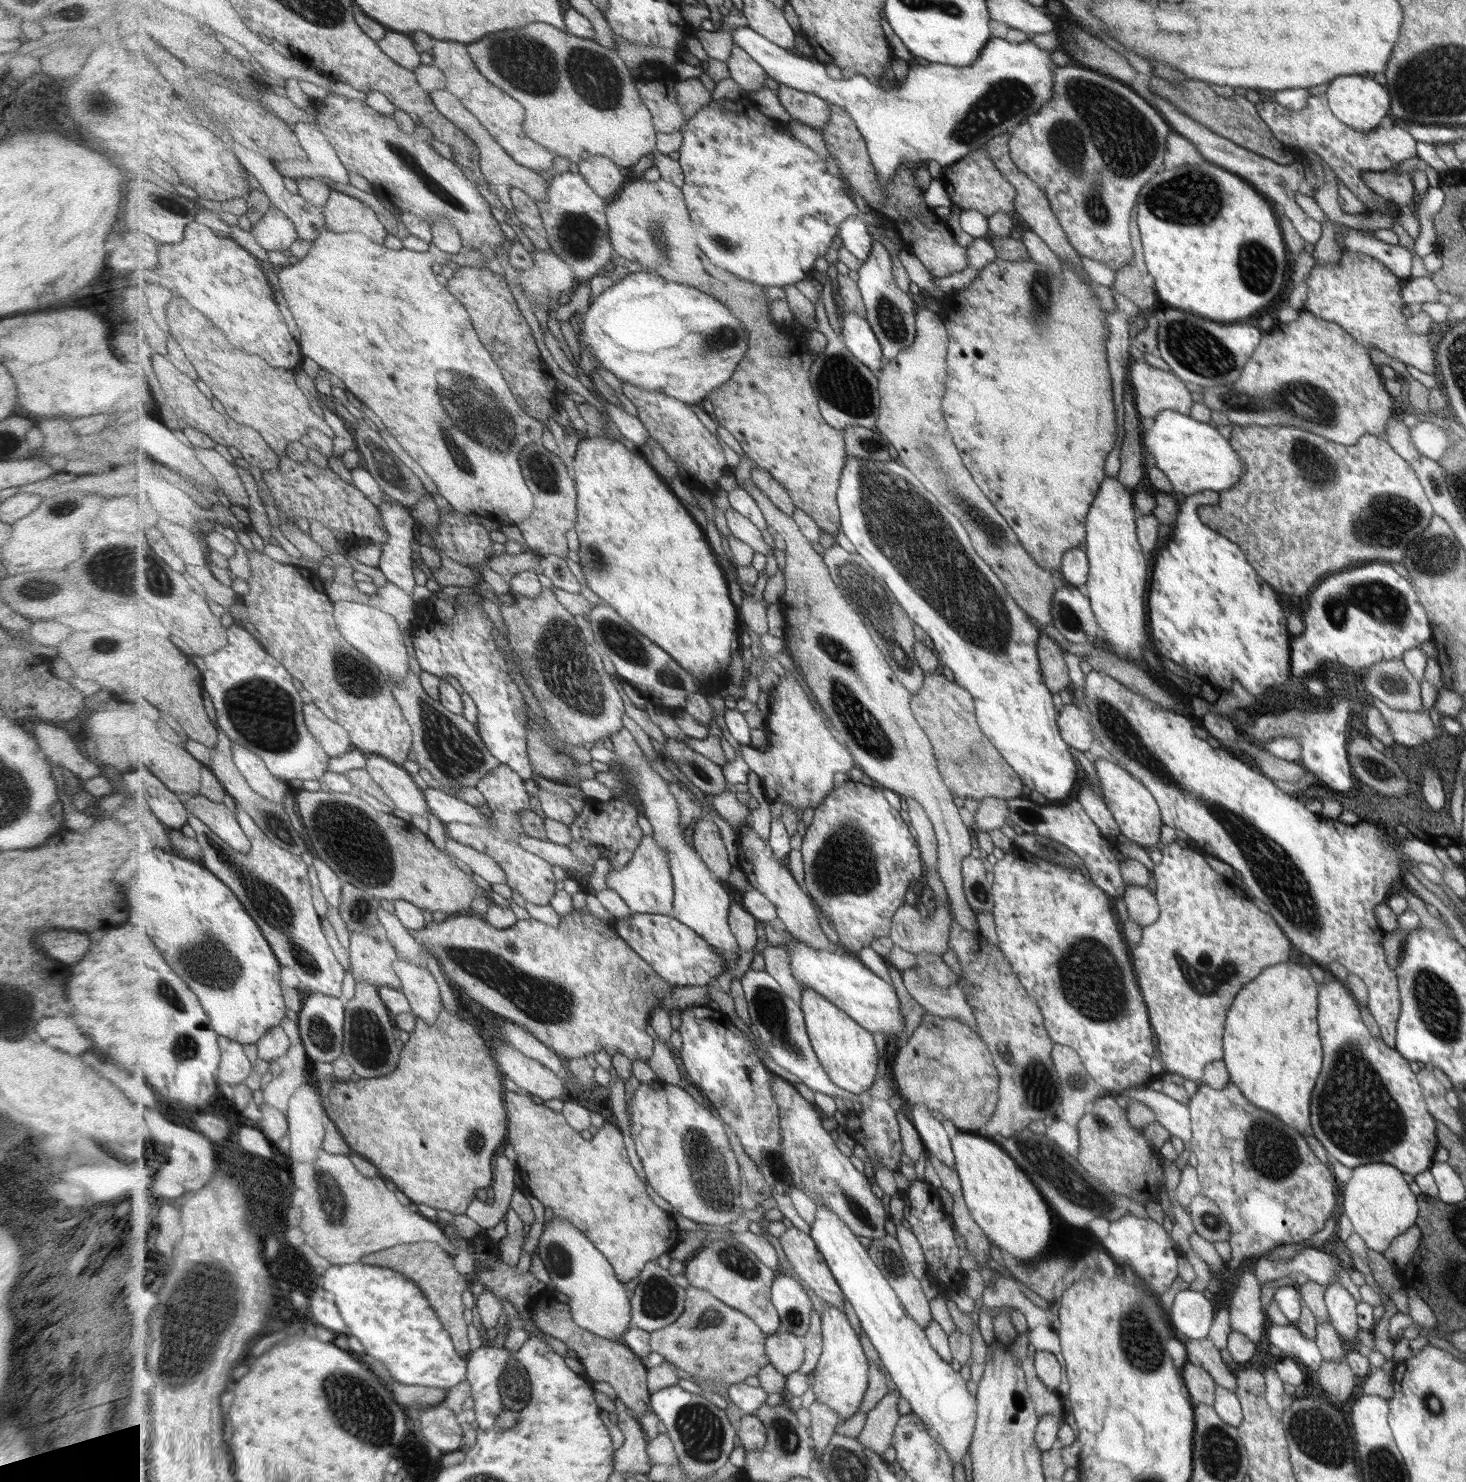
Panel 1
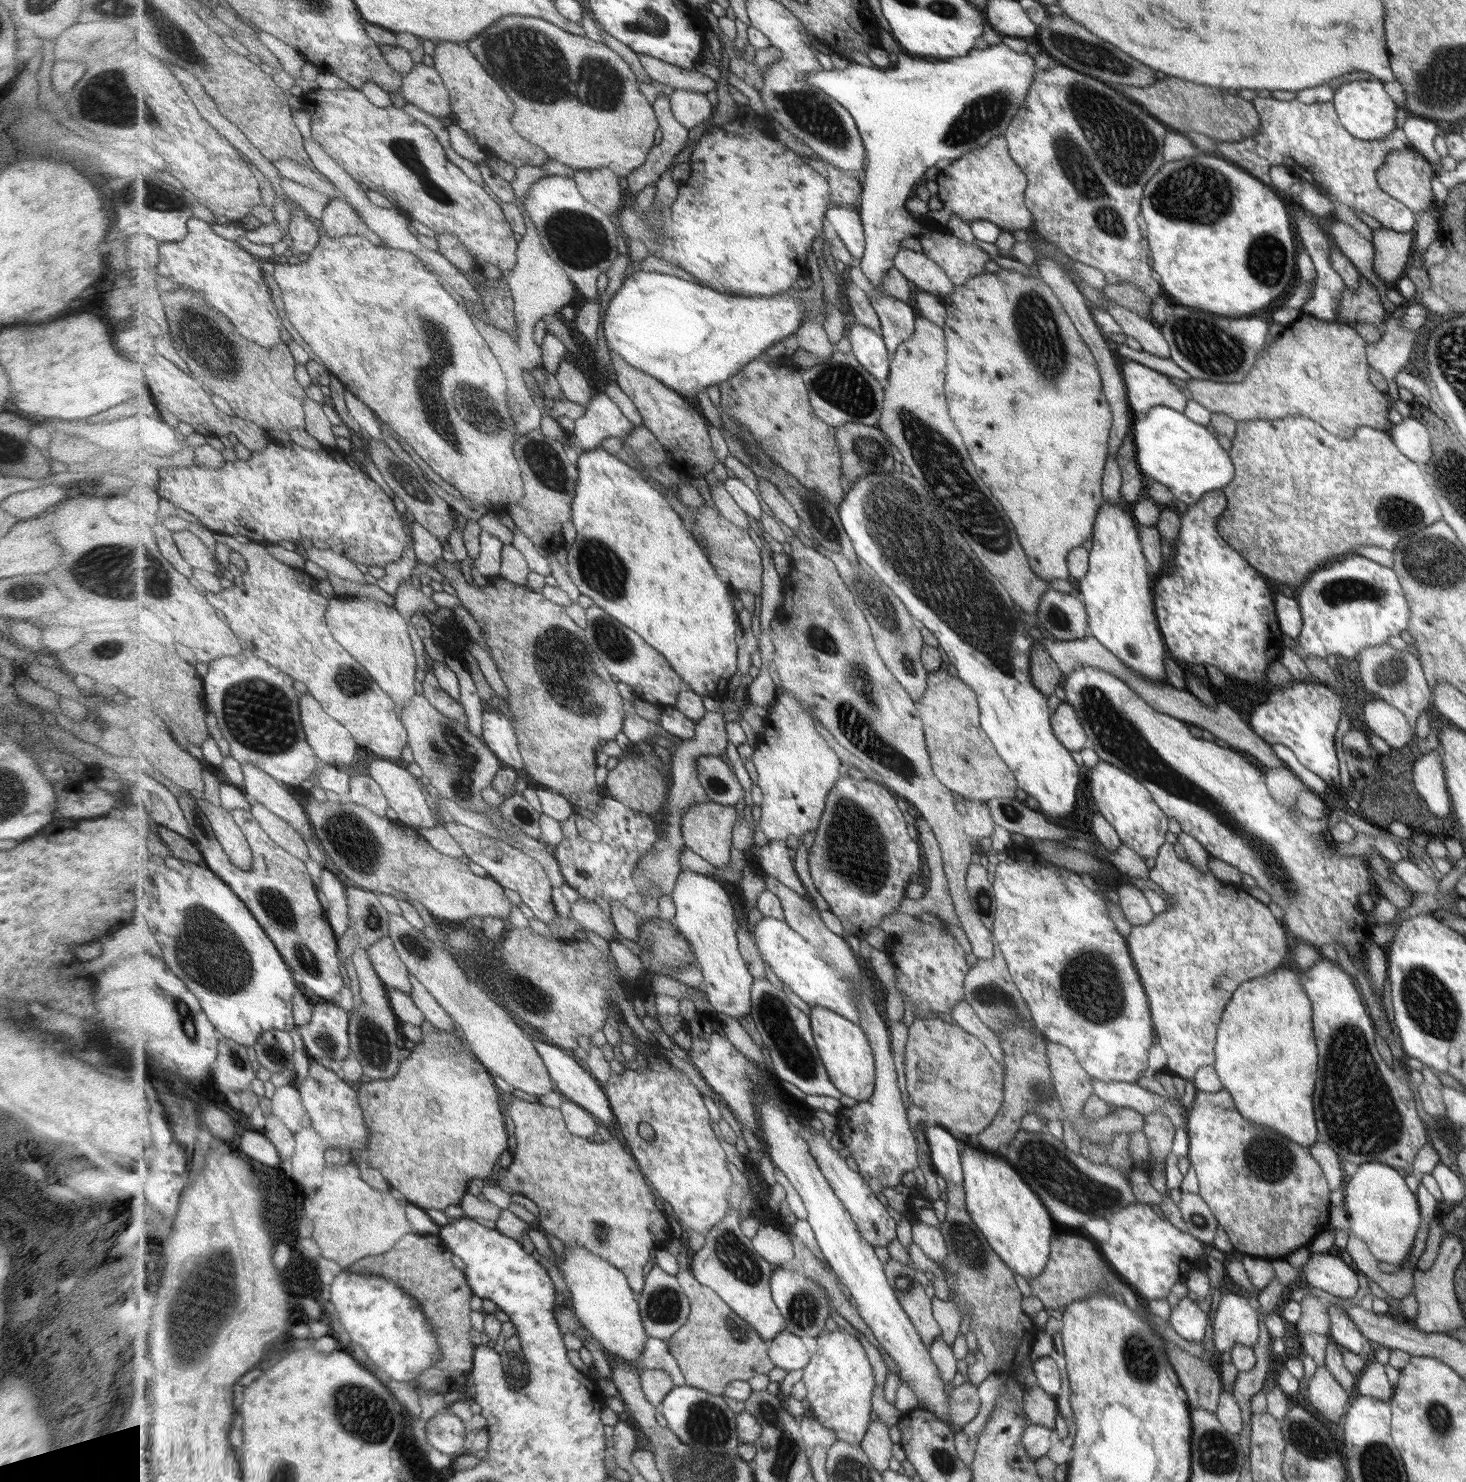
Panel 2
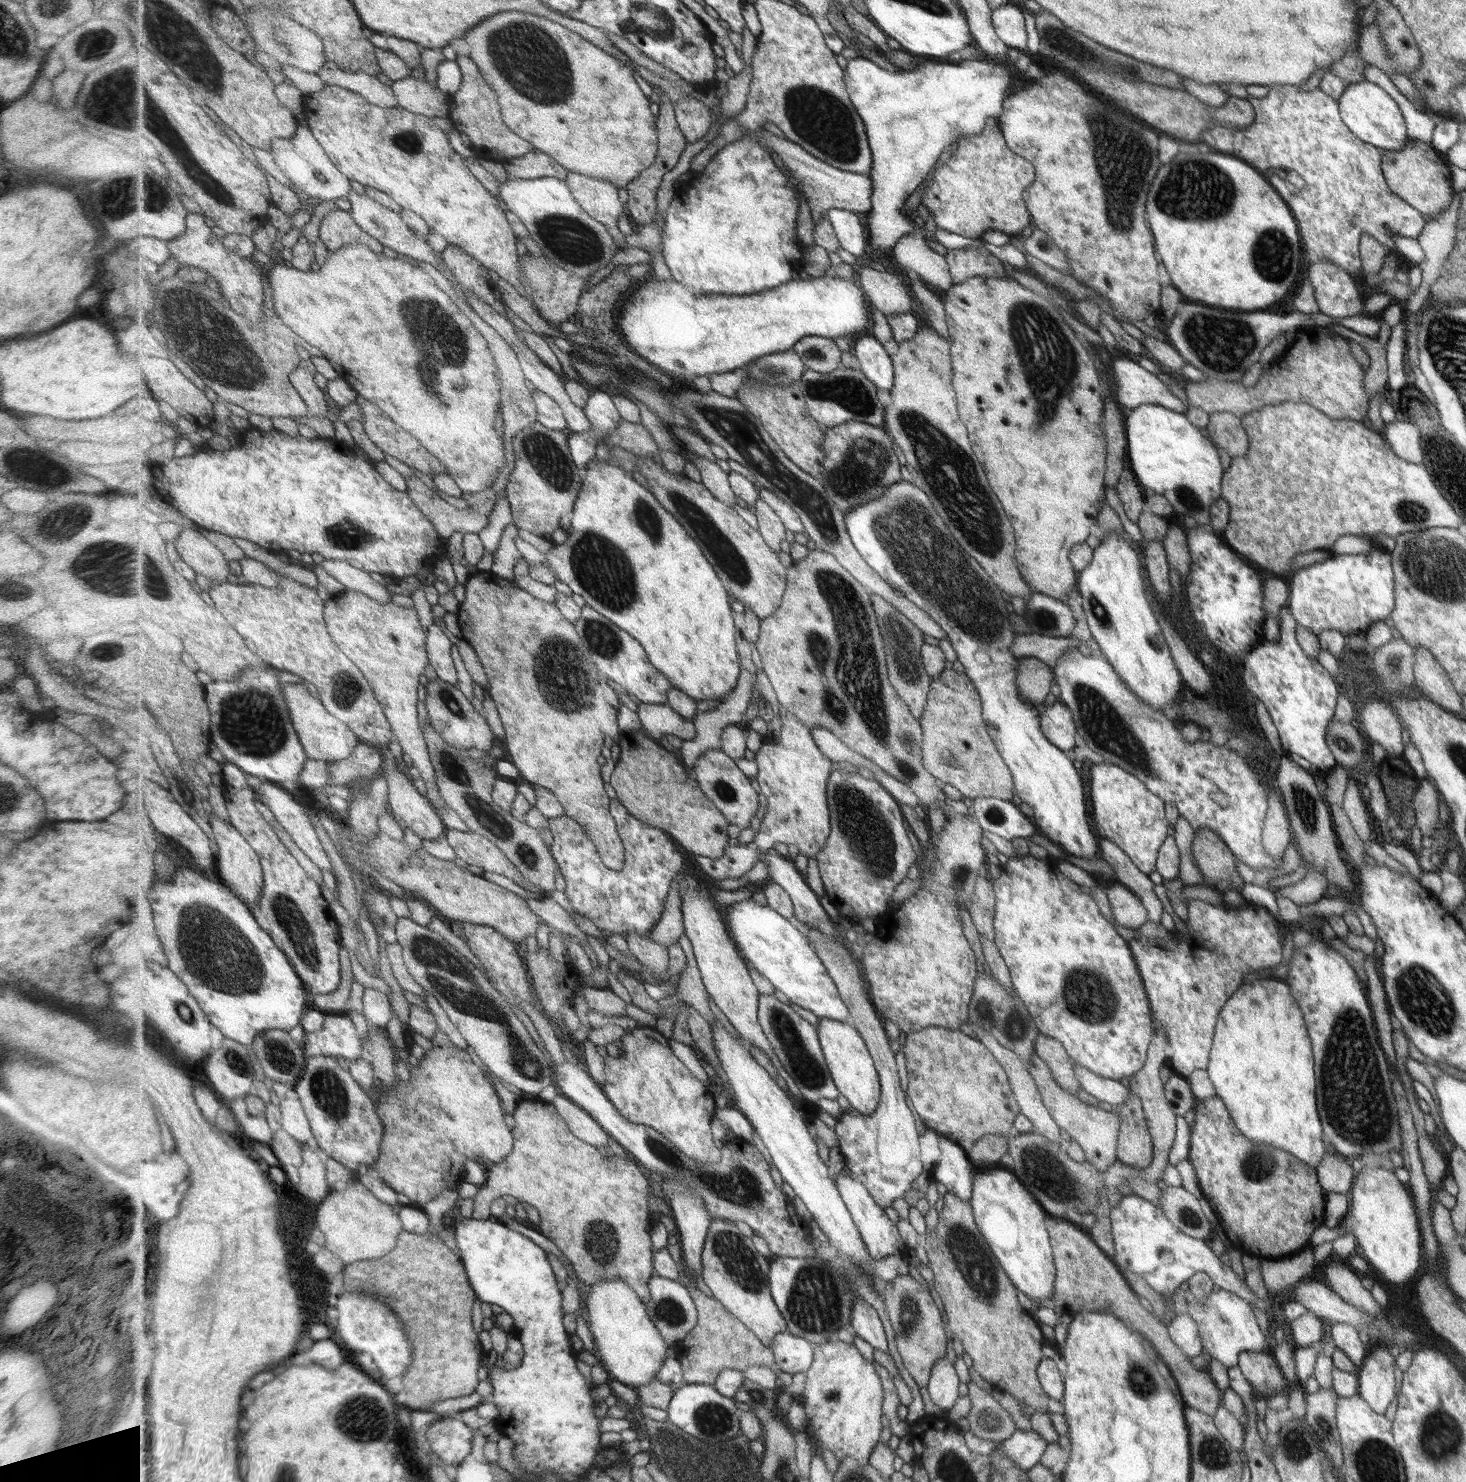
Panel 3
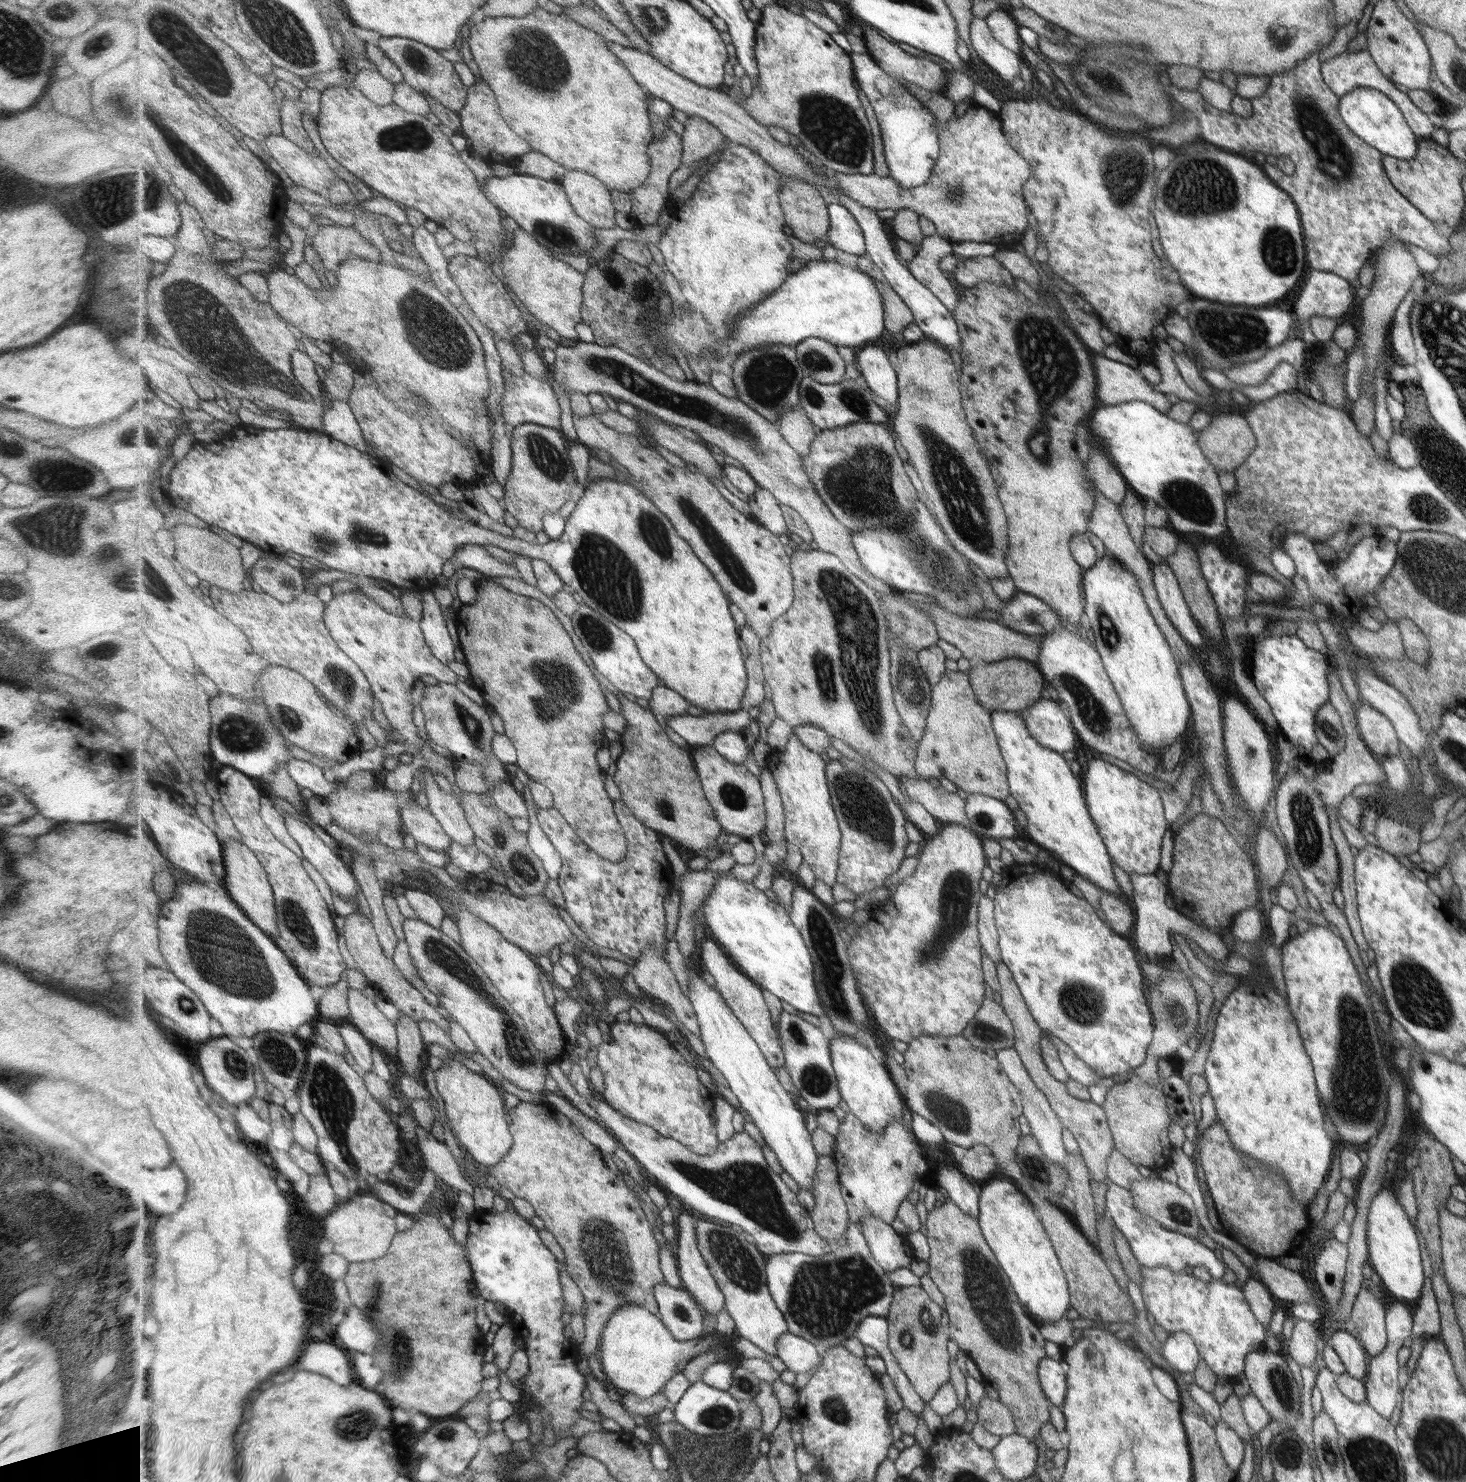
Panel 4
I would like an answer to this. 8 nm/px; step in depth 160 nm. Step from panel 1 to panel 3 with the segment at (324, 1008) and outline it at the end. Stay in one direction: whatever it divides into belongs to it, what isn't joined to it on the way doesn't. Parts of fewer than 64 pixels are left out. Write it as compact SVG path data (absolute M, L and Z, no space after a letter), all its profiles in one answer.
M327 1014L325 1024L317 1032L305 1032L308 1048L328 1057L341 1056L352 1062L365 1056L362 1038L353 1020L346 1014Z

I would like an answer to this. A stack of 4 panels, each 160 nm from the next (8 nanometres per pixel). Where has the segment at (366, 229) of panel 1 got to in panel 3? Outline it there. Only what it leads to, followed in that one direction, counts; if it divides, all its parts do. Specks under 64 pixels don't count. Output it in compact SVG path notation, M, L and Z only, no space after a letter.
M332 210L324 216L319 228L319 237L329 252L355 243L370 246L376 253L383 252L384 244L365 232L345 210Z

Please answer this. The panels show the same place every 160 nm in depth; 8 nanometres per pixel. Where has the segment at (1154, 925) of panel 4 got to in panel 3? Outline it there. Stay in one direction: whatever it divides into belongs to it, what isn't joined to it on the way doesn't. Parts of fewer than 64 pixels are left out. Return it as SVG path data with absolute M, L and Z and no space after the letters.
M1101 834L1099 848L1103 860L1113 869L1116 882L1127 887L1127 890L1130 890L1135 898L1139 899L1139 902L1142 902L1149 922L1159 923L1162 906L1153 892L1153 883L1149 880L1149 876L1142 874L1129 860L1129 857L1120 848L1117 848L1113 841L1103 837L1103 834Z

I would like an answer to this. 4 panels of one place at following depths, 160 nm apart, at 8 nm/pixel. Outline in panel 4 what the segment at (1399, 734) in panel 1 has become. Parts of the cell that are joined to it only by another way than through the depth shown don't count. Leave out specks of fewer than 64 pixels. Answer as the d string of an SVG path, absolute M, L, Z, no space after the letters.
M1365 702L1358 703L1355 709L1356 727L1364 745L1377 756L1398 754L1399 740L1390 719Z

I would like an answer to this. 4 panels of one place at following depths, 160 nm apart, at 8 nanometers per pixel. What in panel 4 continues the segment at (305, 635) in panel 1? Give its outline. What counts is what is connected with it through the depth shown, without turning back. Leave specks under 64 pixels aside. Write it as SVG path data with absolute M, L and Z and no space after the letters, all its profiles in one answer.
M212 585L210 589L210 598L213 606L229 620L232 620L238 627L249 637L254 649L269 660L270 664L279 666L287 666L300 672L307 680L309 680L322 693L326 700L330 701L336 708L338 713L347 716L351 722L358 726L364 724L364 718L370 716L375 708L375 696L372 691L367 675L343 652L342 647L332 637L330 630L327 628L324 614L326 611L326 603L315 593L308 590L305 593L298 594L291 602L284 603L277 600L274 596L253 590L245 590L239 592L228 591L227 589Z

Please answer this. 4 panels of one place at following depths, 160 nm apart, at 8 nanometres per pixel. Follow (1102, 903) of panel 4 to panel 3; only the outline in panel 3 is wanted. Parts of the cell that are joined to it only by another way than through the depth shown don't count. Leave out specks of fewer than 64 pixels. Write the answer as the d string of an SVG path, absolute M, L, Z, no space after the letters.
M1117 883L1104 891L1117 924L1133 931L1143 928L1143 923L1148 921L1147 911L1127 887Z

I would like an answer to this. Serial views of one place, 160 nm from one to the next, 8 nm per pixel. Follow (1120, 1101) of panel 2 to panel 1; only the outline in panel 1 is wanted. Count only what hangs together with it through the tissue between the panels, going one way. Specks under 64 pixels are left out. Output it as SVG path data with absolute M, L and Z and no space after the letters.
M1147 1088L1135 1090L1120 1090L1111 1095L1120 1095L1129 1100L1137 1100L1148 1106L1156 1116L1156 1123L1166 1127L1171 1137L1178 1138L1183 1145L1188 1144L1191 1138L1190 1114L1188 1106L1175 1102L1162 1092L1155 1092Z

